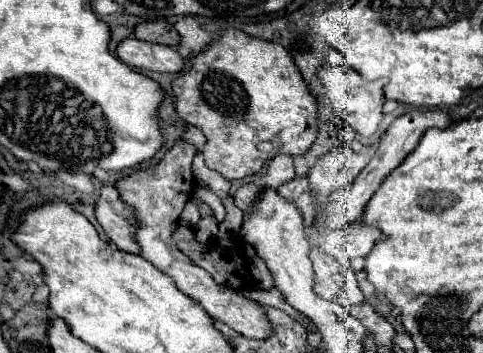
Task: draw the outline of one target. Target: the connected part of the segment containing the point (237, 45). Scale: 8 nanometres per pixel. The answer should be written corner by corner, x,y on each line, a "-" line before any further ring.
226,30
214,44
210,44
204,52
200,52
198,56
192,58
192,68
188,70
188,74
176,78
172,82
172,90
174,90
174,104
176,104
176,112
180,114
180,118
184,118
188,124
200,128
206,136
206,146
204,146
204,162
210,170
216,170
220,172
226,180
238,180
238,178
246,178
246,176
252,176
256,172
260,172
262,164
272,160
274,156
278,154
288,154
288,156
298,156
298,154
304,154
306,150
310,150
310,146
316,142
316,134
318,134
318,100
316,96
310,92
310,86
304,82
300,70
296,68
294,60
290,58
290,54
280,46
280,44
274,44
274,42
266,42
266,40
260,40
260,38
254,38
254,36
248,36
240,30

